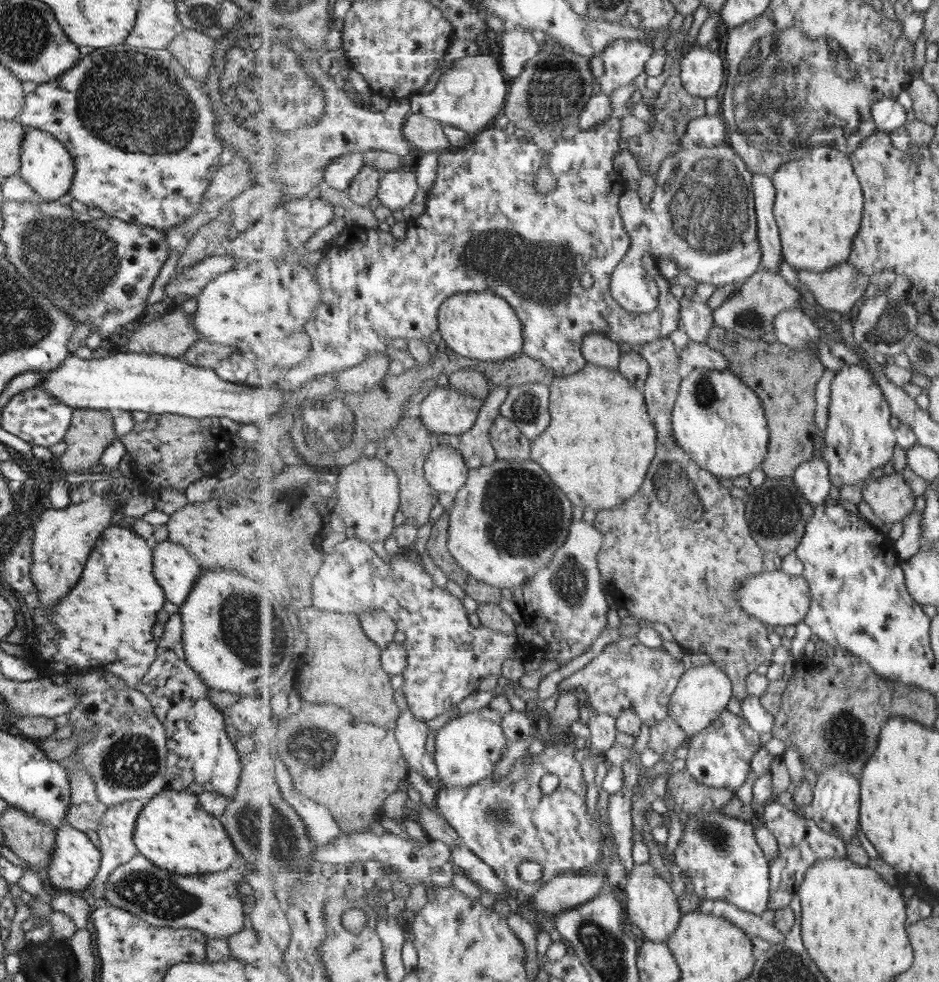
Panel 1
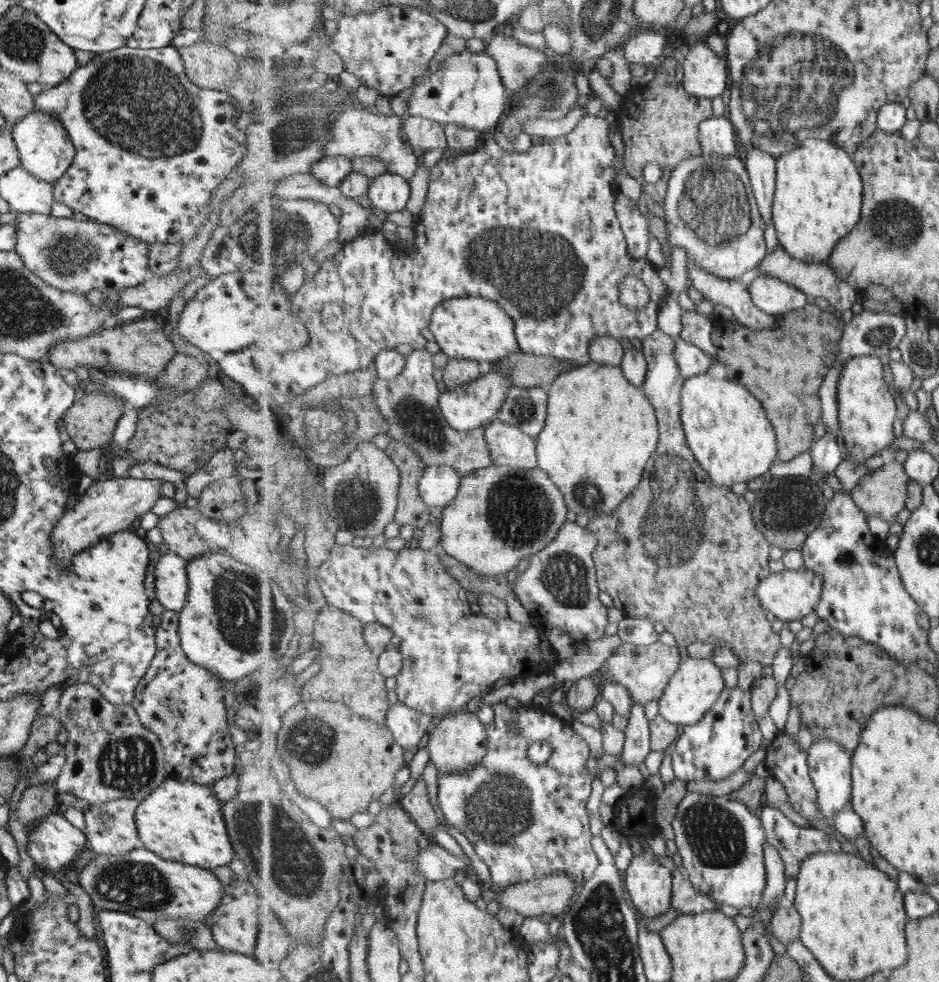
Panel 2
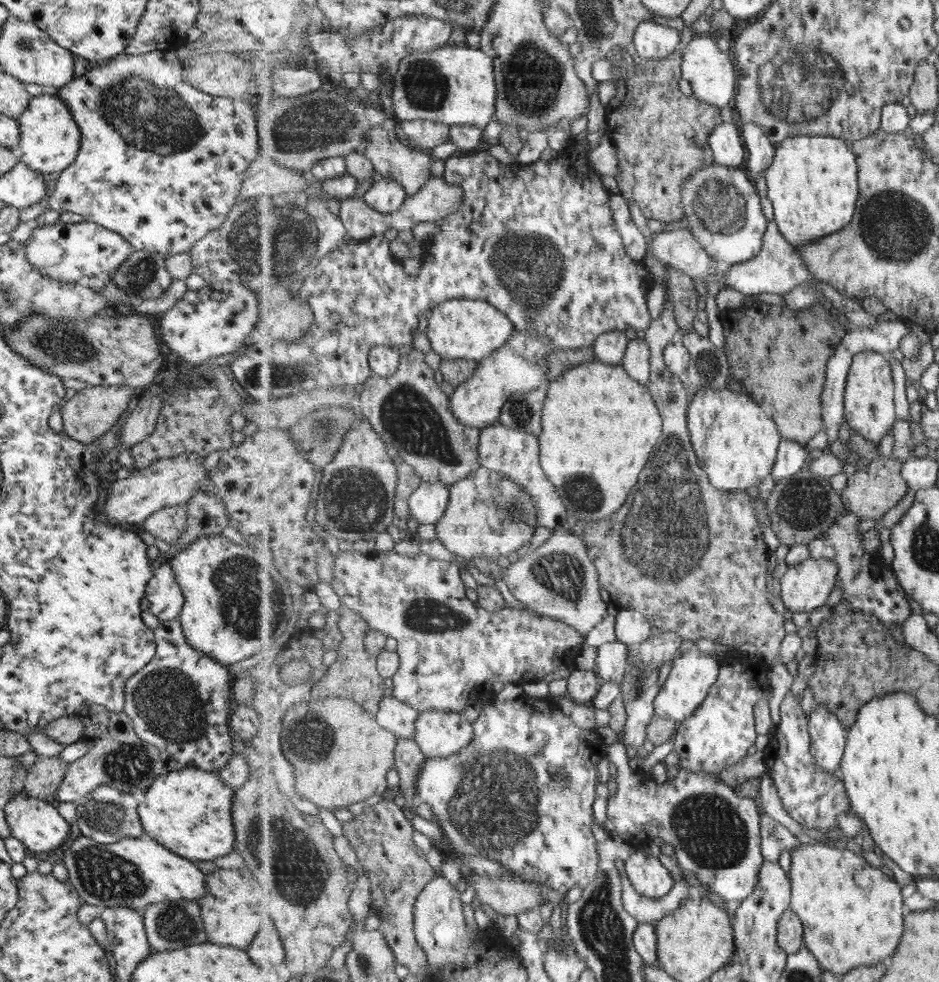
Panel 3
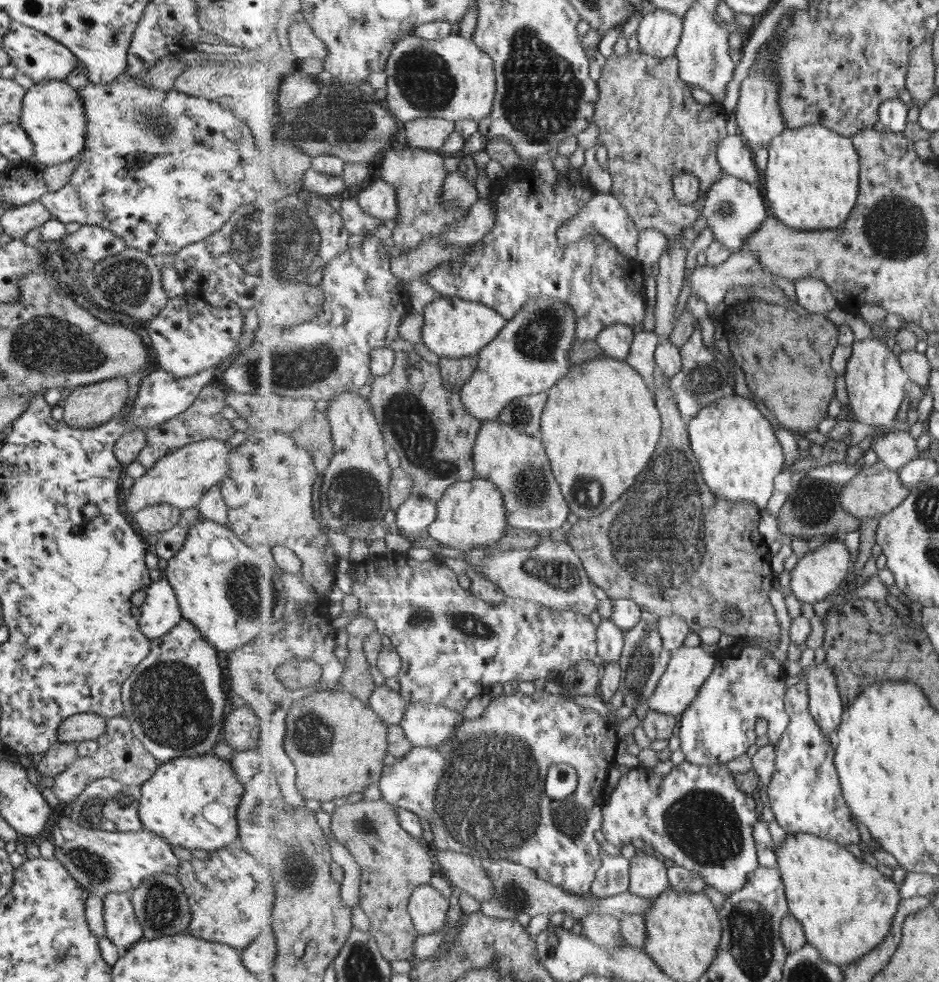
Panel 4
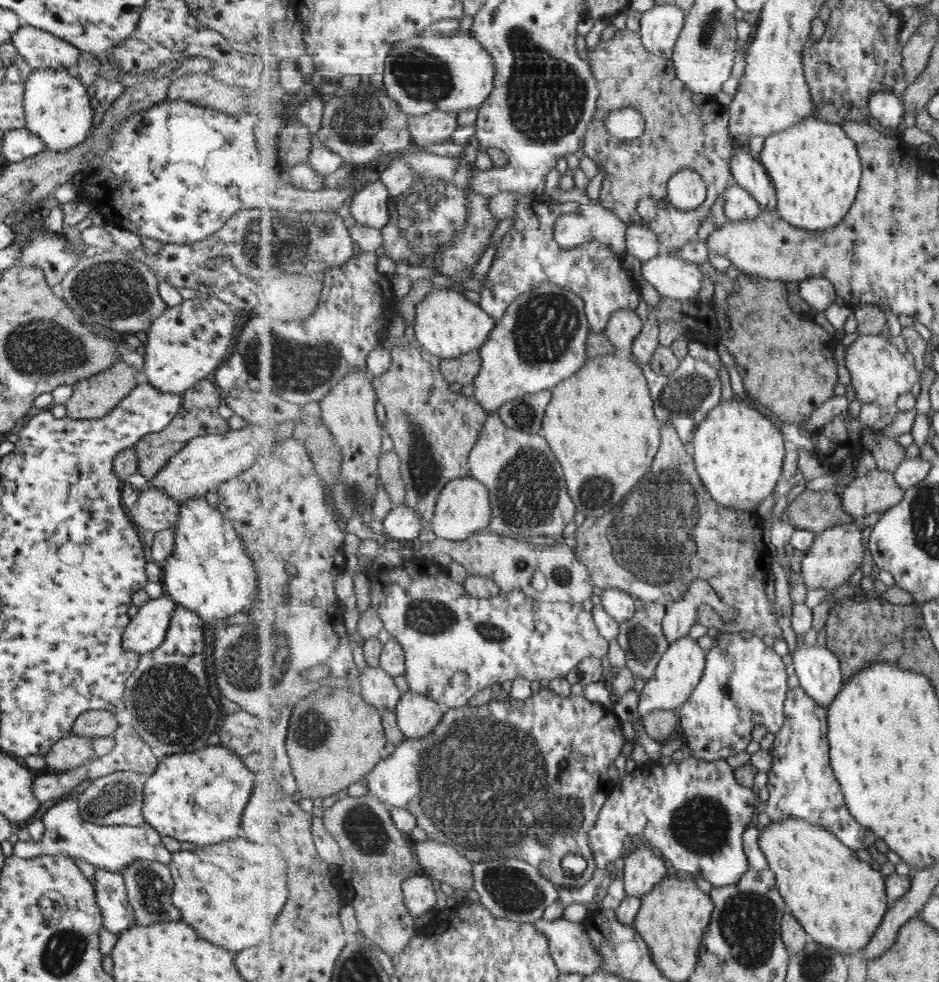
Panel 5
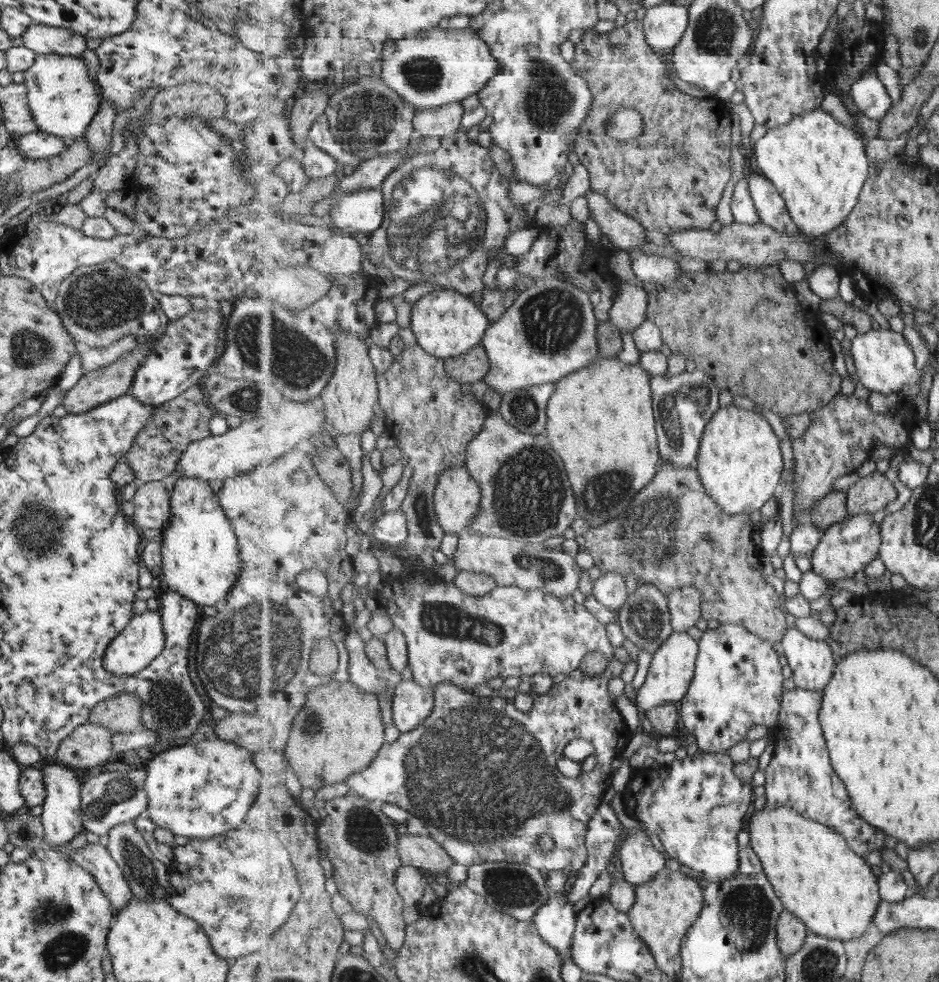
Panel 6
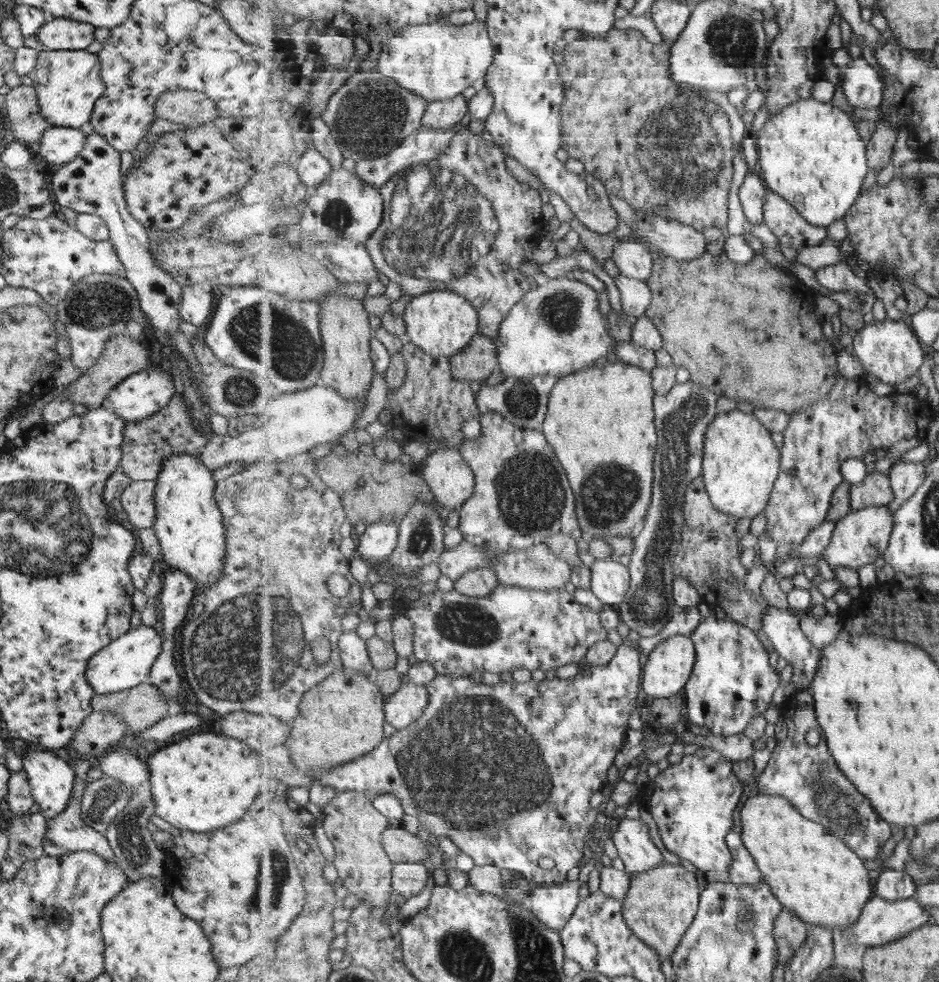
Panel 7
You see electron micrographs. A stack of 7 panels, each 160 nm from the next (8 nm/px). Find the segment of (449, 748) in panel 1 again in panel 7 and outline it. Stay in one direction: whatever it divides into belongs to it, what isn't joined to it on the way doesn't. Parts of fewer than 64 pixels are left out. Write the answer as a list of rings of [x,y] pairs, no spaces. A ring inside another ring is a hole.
[[[403,683],[395,694],[385,697],[386,721],[395,729],[407,728],[424,716],[429,705],[426,685]]]

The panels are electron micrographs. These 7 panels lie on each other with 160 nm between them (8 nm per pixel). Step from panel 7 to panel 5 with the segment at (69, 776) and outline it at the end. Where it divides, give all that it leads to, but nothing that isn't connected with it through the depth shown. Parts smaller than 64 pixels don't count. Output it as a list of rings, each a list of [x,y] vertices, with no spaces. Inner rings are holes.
[[[63,797],[42,814],[43,835],[40,840],[25,842],[13,839],[11,852],[16,858],[26,860],[35,856],[63,856],[75,862],[76,859],[92,864],[98,869],[121,873],[122,868],[135,860],[151,860],[166,865],[170,862],[170,852],[159,841],[159,834],[149,825],[101,826],[85,822],[78,815],[77,799]]]

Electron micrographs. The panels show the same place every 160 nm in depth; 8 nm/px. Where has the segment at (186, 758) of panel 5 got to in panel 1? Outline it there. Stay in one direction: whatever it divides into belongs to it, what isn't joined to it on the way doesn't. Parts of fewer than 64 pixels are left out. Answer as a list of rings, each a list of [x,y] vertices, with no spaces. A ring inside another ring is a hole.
[[[162,788],[146,800],[137,815],[133,844],[145,860],[178,875],[204,875],[227,870],[238,860],[231,839],[220,821],[205,812],[198,795]]]

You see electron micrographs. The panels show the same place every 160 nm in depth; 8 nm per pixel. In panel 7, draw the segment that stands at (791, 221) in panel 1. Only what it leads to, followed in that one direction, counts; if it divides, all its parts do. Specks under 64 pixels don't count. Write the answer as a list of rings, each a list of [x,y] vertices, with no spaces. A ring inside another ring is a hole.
[[[809,98],[808,101],[797,102],[795,105],[781,110],[781,114],[775,114],[775,118],[768,120],[758,132],[756,139],[759,167],[761,167],[761,175],[764,178],[765,184],[770,190],[782,196],[787,202],[790,202],[812,226],[828,227],[830,224],[833,224],[833,222],[844,219],[862,194],[861,188],[863,188],[863,180],[865,180],[865,176],[869,174],[870,168],[868,164],[867,145],[861,140],[859,128],[857,128],[857,124],[853,122],[853,118],[851,118],[847,112],[843,112],[841,108],[837,108],[837,106],[833,106],[833,104],[830,103],[825,104],[825,102],[819,102],[819,100],[815,100],[815,98]]]

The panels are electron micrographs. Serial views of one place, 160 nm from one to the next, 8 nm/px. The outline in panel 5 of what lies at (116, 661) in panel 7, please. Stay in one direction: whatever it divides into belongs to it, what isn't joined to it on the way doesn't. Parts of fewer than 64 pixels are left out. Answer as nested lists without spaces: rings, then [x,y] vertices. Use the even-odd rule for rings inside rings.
[[[164,592],[155,600],[148,600],[128,620],[121,636],[121,647],[141,656],[155,651],[163,642],[175,602]]]

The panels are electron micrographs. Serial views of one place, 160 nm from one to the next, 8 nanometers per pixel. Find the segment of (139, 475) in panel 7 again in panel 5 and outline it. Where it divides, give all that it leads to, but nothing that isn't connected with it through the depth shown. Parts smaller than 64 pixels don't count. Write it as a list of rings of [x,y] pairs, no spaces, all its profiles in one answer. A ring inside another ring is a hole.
[[[204,379],[180,393],[181,404],[178,413],[160,431],[144,434],[134,444],[137,459],[136,472],[149,481],[171,456],[185,446],[188,440],[206,434],[223,434],[229,431],[235,423],[223,419],[217,413],[217,406],[222,399],[222,394],[218,387]]]

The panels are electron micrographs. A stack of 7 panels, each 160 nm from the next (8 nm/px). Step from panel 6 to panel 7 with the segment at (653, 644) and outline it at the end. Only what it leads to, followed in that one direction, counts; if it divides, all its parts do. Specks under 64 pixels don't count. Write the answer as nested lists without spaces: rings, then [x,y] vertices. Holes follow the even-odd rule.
[[[692,381],[676,384],[667,396],[657,394],[655,410],[659,448],[656,450],[657,464],[654,465],[654,493],[647,516],[634,538],[635,546],[629,563],[631,589],[623,603],[617,606],[622,622],[641,637],[660,635],[675,614],[675,558],[680,552],[686,526],[686,492],[691,482],[702,476],[706,431],[722,413],[717,409],[718,395]]]

